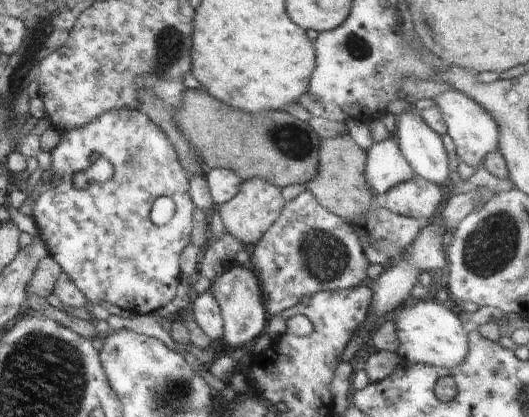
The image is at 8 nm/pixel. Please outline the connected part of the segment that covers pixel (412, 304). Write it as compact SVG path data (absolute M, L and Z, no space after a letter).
M410 298L392 316L395 320L399 340L396 353L400 358L413 363L450 368L460 364L467 355L468 332L462 327L458 308L454 304Z

